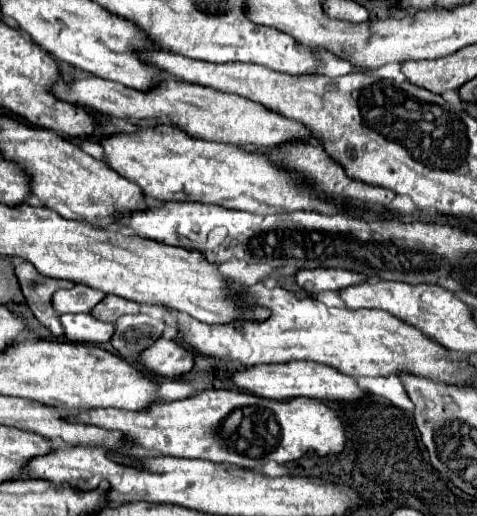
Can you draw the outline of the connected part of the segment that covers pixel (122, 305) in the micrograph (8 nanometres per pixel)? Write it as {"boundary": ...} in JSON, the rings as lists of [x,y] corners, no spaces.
{"boundary":[[[107,295],[101,303],[97,303],[97,307],[91,311],[91,315],[95,319],[101,321],[109,321],[115,323],[115,319],[119,319],[121,315],[129,315],[129,313],[139,313],[139,305],[129,301],[129,299],[121,299],[117,295]]]}

